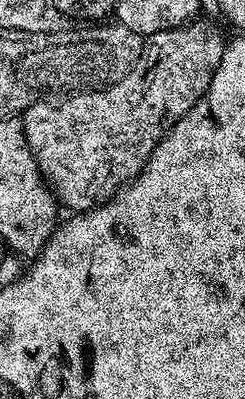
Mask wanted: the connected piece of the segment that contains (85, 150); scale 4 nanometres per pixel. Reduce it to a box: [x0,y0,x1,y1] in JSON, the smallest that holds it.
[25,20,227,213]

